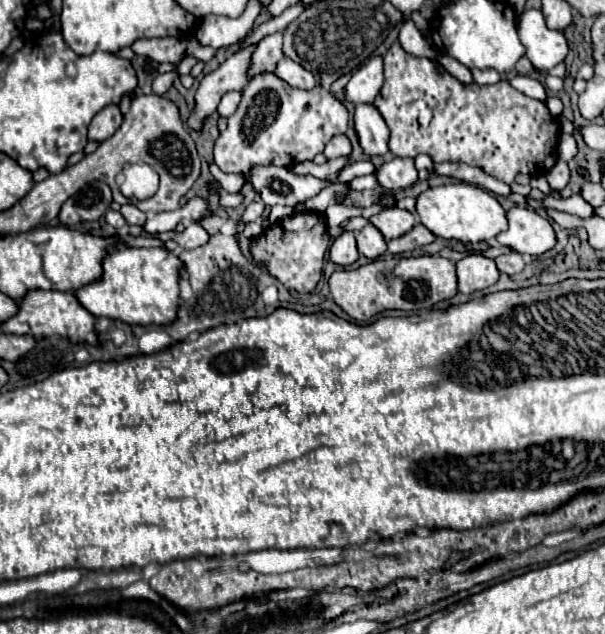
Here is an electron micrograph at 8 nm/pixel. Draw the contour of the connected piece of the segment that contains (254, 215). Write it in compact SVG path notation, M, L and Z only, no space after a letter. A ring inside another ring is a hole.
M251 203L251 205L245 209L245 213L241 215L239 223L251 223L251 221L259 221L259 219L261 219L261 215L263 215L263 209L265 209L265 205L263 205L263 203Z

